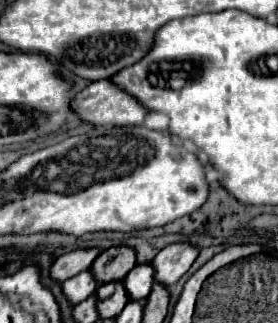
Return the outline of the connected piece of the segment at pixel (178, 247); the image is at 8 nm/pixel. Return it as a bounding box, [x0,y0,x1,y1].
[151,244,199,288]

